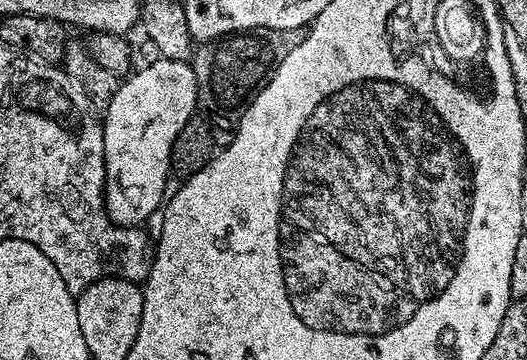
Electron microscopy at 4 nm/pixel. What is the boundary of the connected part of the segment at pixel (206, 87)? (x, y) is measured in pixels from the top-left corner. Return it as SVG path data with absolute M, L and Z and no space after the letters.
M245 30L236 32L230 37L214 38L211 42L198 43L189 62L196 74L198 113L206 118L216 131L234 131L245 116L249 104L253 104L261 88L269 84L271 74L281 64L281 60L285 60L285 56L289 56L289 52L297 48L297 44L301 44L303 36L303 30Z

